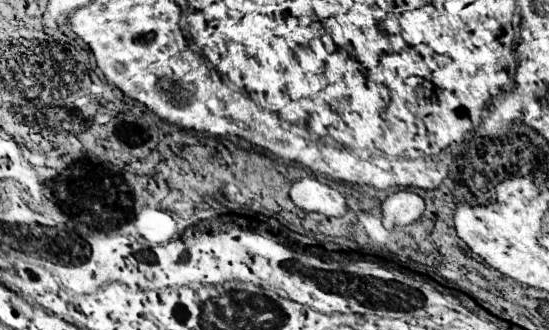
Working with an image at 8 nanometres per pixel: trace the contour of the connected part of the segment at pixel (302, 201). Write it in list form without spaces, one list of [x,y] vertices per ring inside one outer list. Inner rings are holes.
[[[314,176],[292,180],[290,198],[298,208],[306,212],[318,212],[326,216],[342,216],[346,212],[344,196],[338,190],[318,182]]]

